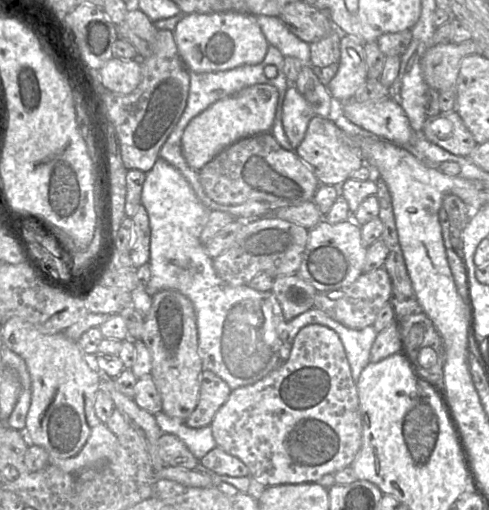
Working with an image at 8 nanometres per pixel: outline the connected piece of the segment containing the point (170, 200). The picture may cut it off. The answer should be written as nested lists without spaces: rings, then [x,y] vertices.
[[[160,157],[146,173],[140,203],[147,211],[150,225],[149,264],[151,277],[145,290],[152,296],[158,291],[172,289],[179,291],[191,301],[196,314],[198,353],[204,370],[215,373],[229,385],[231,390],[252,385],[288,359],[292,342],[301,328],[310,324],[319,324],[337,333],[343,344],[352,377],[355,382],[359,379],[363,369],[371,362],[371,347],[378,334],[374,326],[351,329],[316,308],[311,308],[286,320],[279,302],[271,291],[257,291],[249,285],[233,286],[220,278],[213,267],[213,258],[207,254],[205,246],[200,240],[200,234],[210,209],[199,199],[188,180],[175,167]]]

